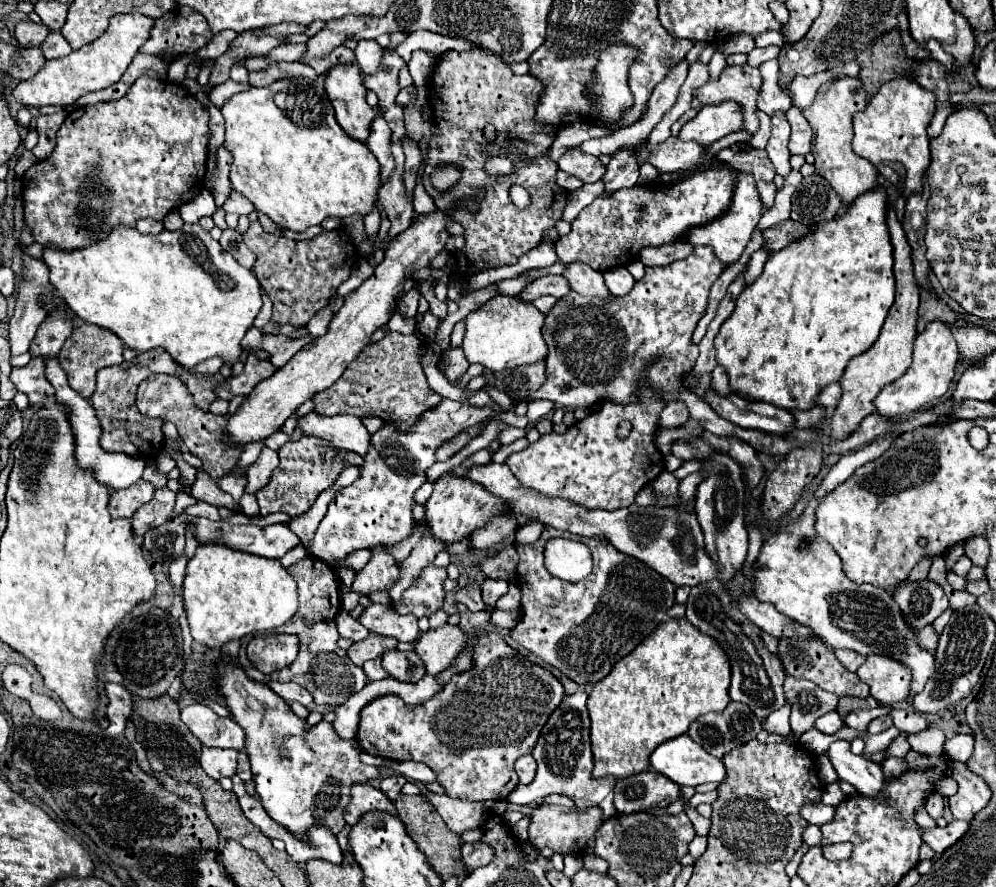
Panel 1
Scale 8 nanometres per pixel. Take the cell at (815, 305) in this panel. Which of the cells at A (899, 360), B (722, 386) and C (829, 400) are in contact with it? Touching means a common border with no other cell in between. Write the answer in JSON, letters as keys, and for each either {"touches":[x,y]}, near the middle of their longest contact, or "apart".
{"A":{"touches":[894,294]},"B":{"touches":[727,376]},"C":{"touches":[822,389]}}

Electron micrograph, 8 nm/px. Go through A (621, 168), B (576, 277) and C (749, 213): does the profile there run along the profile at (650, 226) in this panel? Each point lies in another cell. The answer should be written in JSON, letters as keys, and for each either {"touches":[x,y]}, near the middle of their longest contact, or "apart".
{"A":{"touches":[618,190]},"B":{"touches":[585,264]},"C":{"touches":[719,214]}}

